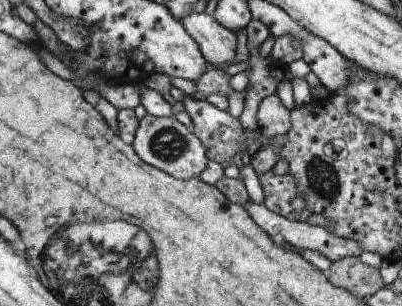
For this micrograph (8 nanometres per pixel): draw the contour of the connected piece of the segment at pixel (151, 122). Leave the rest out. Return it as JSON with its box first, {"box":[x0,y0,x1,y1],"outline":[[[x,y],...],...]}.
{"box":[133,114,209,179],"outline":[[[146,114],[135,131],[133,146],[137,146],[137,154],[141,154],[145,162],[157,166],[159,170],[165,170],[167,174],[173,174],[176,179],[199,179],[209,161],[207,148],[201,139],[191,129],[187,130],[174,116],[154,117]]]}

